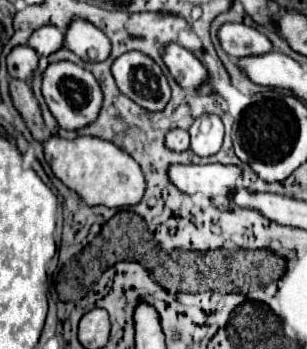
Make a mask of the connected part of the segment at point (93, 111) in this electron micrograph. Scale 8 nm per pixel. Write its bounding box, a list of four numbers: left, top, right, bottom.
[42,61,102,131]

